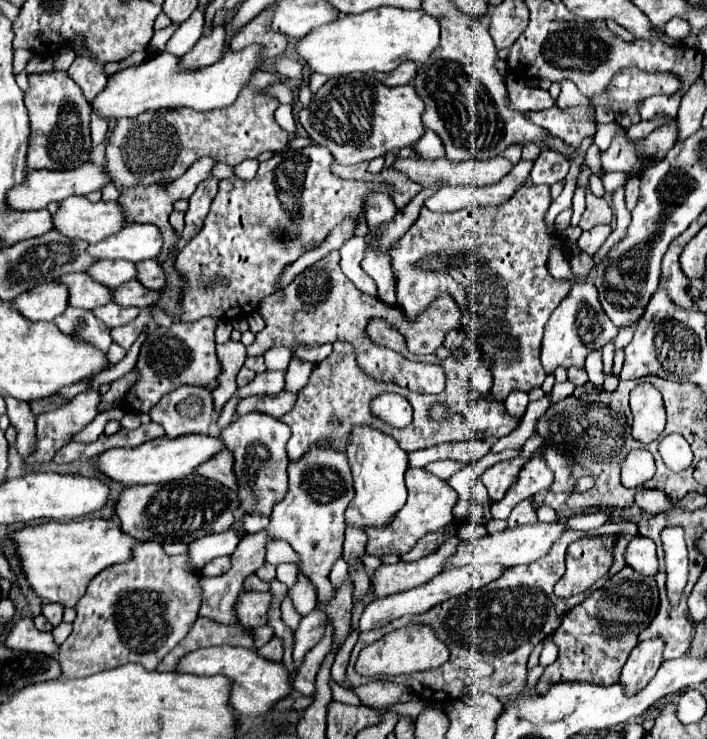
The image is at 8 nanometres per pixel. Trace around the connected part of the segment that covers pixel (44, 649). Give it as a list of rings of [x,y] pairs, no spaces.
[[[25,617],[17,621],[11,631],[7,633],[5,645],[11,649],[21,649],[21,651],[33,651],[33,653],[47,653],[53,655],[57,651],[57,645],[51,637],[51,633],[37,631],[33,625],[33,619]]]

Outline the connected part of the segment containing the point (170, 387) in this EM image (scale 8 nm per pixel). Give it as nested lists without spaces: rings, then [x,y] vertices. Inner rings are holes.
[[[205,317],[193,323],[171,323],[169,327],[159,327],[147,333],[135,365],[137,381],[121,401],[125,411],[147,413],[163,395],[175,391],[179,385],[203,385],[213,391],[221,373],[221,365],[215,355],[215,327],[217,319]]]

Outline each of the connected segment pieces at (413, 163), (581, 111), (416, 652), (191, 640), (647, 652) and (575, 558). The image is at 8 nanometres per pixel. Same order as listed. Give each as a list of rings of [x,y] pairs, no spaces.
[[[495,157],[491,161],[441,161],[427,163],[425,159],[399,159],[395,169],[409,175],[413,181],[429,187],[433,183],[445,185],[491,185],[505,177],[513,168],[513,164],[505,157]]]
[[[577,105],[577,107],[551,107],[551,109],[541,109],[541,111],[533,111],[527,113],[527,119],[531,123],[543,125],[553,136],[563,139],[563,143],[567,143],[569,147],[577,149],[583,139],[593,139],[597,133],[597,125],[591,121],[591,105]]]
[[[411,625],[397,629],[383,639],[371,643],[359,653],[357,659],[357,673],[359,675],[403,675],[403,673],[415,673],[415,671],[425,671],[425,669],[435,669],[441,667],[449,659],[449,649],[445,647],[443,641],[439,641],[433,633],[431,627],[427,625]]]
[[[199,617],[195,621],[195,625],[191,627],[191,631],[187,633],[187,637],[175,649],[171,649],[171,653],[167,653],[167,657],[163,657],[157,671],[175,671],[177,659],[183,657],[185,653],[195,651],[199,647],[225,645],[225,643],[255,649],[253,647],[253,629],[249,629],[249,633],[247,633],[247,629],[227,627],[227,625],[219,625],[219,623],[211,621],[211,619]]]
[[[641,641],[629,655],[619,683],[623,685],[627,695],[635,695],[639,689],[643,689],[657,673],[661,661],[663,661],[663,641]]]
[[[617,535],[607,537],[583,537],[569,545],[567,549],[567,571],[557,583],[559,595],[575,595],[587,591],[597,579],[601,579],[611,567],[611,549]]]

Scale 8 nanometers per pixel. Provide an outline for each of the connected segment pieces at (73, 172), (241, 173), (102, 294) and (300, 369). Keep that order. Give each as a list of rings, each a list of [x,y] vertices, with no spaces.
[[[87,161],[75,169],[63,169],[63,171],[29,171],[27,173],[27,181],[23,185],[17,185],[9,191],[7,195],[7,203],[11,205],[11,209],[45,209],[47,203],[51,201],[63,201],[71,195],[87,195],[91,191],[101,191],[107,183],[111,183],[111,177],[105,169],[105,165],[95,165],[93,161]]]
[[[247,159],[247,161],[239,163],[239,165],[235,165],[235,167],[233,167],[233,173],[235,173],[235,177],[249,181],[249,179],[255,177],[255,173],[257,173],[257,165],[259,165],[257,159]]]
[[[69,273],[55,281],[69,289],[69,305],[71,307],[95,309],[95,307],[111,301],[109,287],[93,281],[87,273]]]
[[[293,357],[291,363],[289,363],[289,367],[287,367],[287,377],[285,377],[283,391],[299,393],[307,385],[309,375],[311,375],[311,369],[313,369],[313,363]]]

